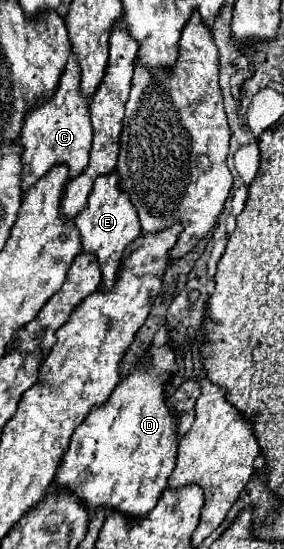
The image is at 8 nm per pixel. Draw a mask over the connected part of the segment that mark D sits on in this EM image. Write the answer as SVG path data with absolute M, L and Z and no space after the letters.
M149 345L147 347L149 361L139 361L137 373L129 373L127 377L121 377L119 385L113 389L111 397L93 409L87 419L73 431L71 445L61 461L61 467L57 471L55 483L59 487L71 489L87 507L105 507L107 511L117 509L131 517L143 517L147 515L159 501L159 495L167 487L169 473L175 467L175 455L177 455L177 429L175 429L175 411L171 411L165 401L165 387L171 381L173 373L177 371L177 355L173 347L161 345Z

